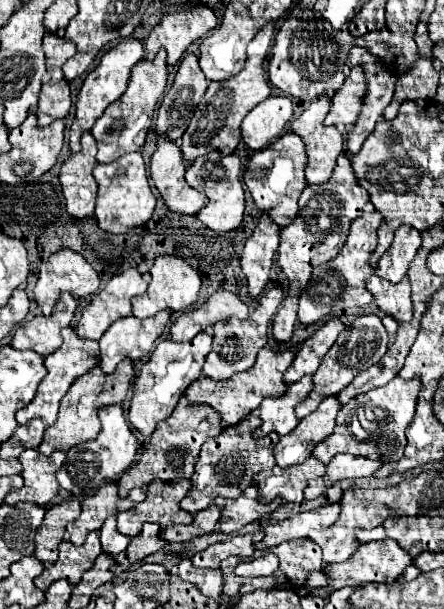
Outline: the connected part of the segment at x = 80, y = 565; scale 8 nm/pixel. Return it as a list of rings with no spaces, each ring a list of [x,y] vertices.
[[[92,531],[92,533],[88,533],[84,545],[74,545],[70,541],[62,541],[58,547],[58,551],[60,551],[58,561],[54,565],[46,567],[44,573],[34,579],[36,587],[46,591],[46,587],[58,579],[68,579],[70,585],[76,585],[82,579],[82,575],[94,565],[96,557],[102,553],[98,539],[99,534]]]

